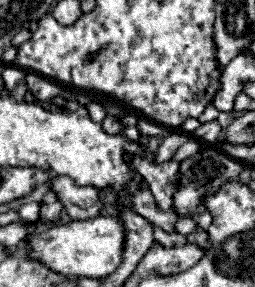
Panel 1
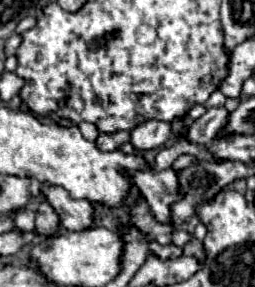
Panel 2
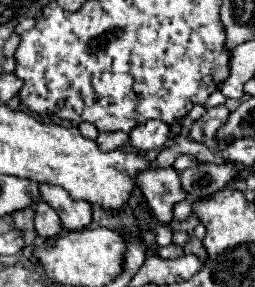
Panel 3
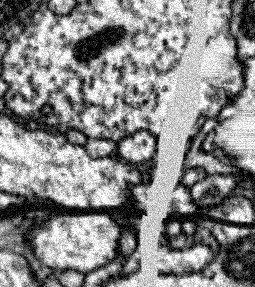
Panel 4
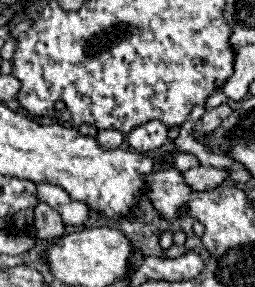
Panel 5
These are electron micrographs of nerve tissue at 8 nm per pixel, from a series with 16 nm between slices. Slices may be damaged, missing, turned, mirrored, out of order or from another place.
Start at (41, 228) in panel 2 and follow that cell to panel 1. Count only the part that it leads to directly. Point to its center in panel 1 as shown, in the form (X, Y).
(51, 208)

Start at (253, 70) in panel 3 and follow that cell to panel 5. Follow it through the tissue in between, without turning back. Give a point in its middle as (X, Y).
(252, 62)

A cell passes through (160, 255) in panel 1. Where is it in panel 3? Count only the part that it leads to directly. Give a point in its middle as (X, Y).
(156, 270)

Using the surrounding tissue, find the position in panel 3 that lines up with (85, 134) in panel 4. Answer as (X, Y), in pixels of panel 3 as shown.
(96, 126)

